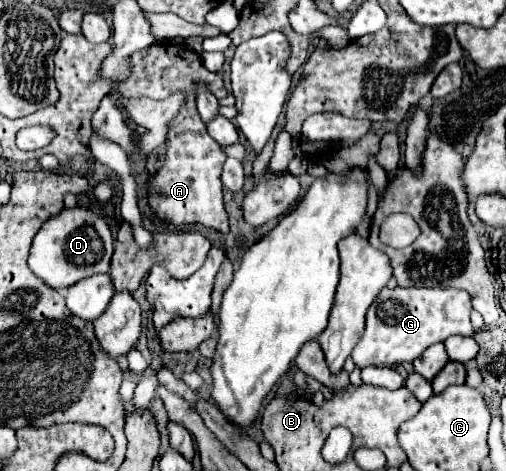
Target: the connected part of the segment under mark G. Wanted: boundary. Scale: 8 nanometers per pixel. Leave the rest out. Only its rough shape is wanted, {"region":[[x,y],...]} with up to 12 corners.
{"region":[[384,288],[366,314],[356,366],[412,362],[472,336],[458,288]]}

